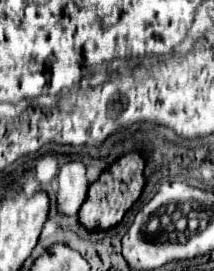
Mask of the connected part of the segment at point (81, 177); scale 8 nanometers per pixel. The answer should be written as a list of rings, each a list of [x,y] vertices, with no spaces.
[[[68,162],[60,168],[58,190],[56,190],[56,208],[64,216],[78,214],[88,192],[86,166],[82,162]]]

